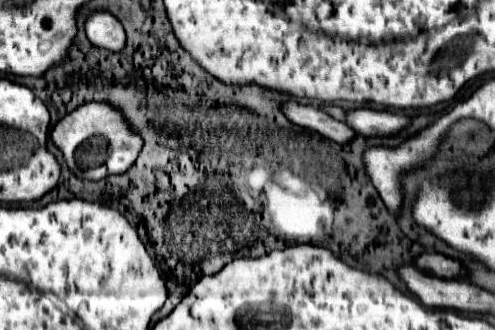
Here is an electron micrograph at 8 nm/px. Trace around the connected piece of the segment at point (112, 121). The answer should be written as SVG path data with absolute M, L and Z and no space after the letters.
M87 102L69 112L51 132L53 142L65 156L69 170L87 180L101 180L111 174L125 174L137 160L143 138L131 128L131 122L119 108L113 108L109 102Z

